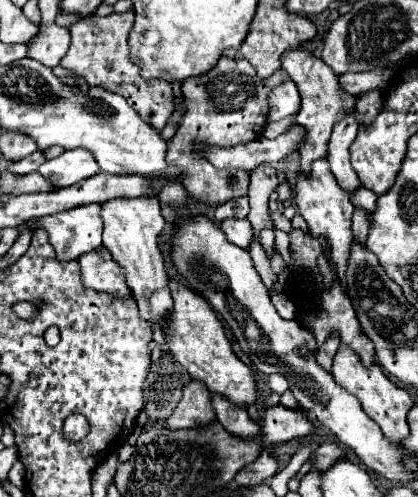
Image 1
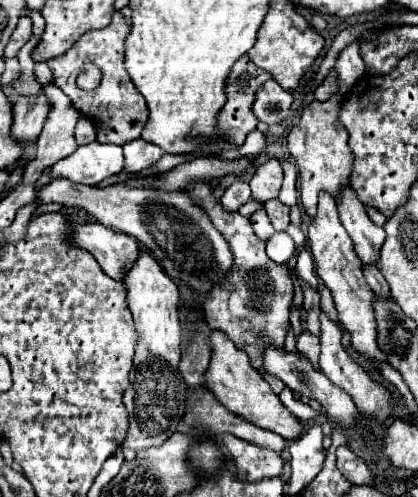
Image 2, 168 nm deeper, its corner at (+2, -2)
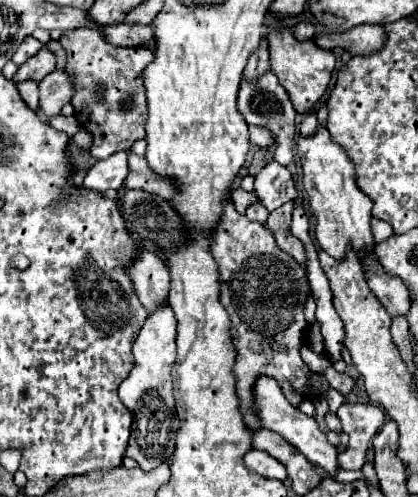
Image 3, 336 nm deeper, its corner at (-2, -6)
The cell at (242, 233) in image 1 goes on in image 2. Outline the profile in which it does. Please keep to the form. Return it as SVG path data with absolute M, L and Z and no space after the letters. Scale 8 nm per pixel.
M190 182L184 190L190 194L190 200L208 214L210 222L224 236L234 256L234 264L226 272L226 282L214 284L212 292L206 294L204 312L206 312L208 326L212 330L224 332L238 350L244 350L250 356L250 362L254 364L254 368L258 372L264 372L264 378L270 384L270 388L276 394L280 394L286 388L286 384L264 370L262 348L264 344L270 344L278 350L286 350L284 340L290 330L290 304L294 296L294 282L290 278L290 268L288 264L276 264L266 256L266 250L264 250L266 242L262 242L254 234L250 220L238 212L224 210L220 204L220 198L214 194L208 182Z

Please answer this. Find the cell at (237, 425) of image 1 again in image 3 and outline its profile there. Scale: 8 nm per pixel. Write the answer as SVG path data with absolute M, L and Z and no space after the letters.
M248 450L246 458L244 458L244 464L250 472L256 472L260 476L266 476L266 478L276 478L276 480L286 480L286 468L272 456L260 452L260 450Z

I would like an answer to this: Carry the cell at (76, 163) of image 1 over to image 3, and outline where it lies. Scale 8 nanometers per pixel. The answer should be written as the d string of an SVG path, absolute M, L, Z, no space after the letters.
M120 150L104 160L96 160L94 166L86 170L84 186L96 192L104 192L108 188L122 188L124 178L128 174L128 152Z

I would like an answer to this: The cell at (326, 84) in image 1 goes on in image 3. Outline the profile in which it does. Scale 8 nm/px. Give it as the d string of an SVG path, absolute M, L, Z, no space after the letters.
M318 126L314 136L298 136L296 152L304 170L304 190L308 194L310 212L316 218L316 240L322 250L334 258L342 258L346 246L350 244L356 252L362 248L372 248L376 242L370 232L370 210L372 202L358 190L354 182L354 162L342 146L330 138L330 132L324 126Z

